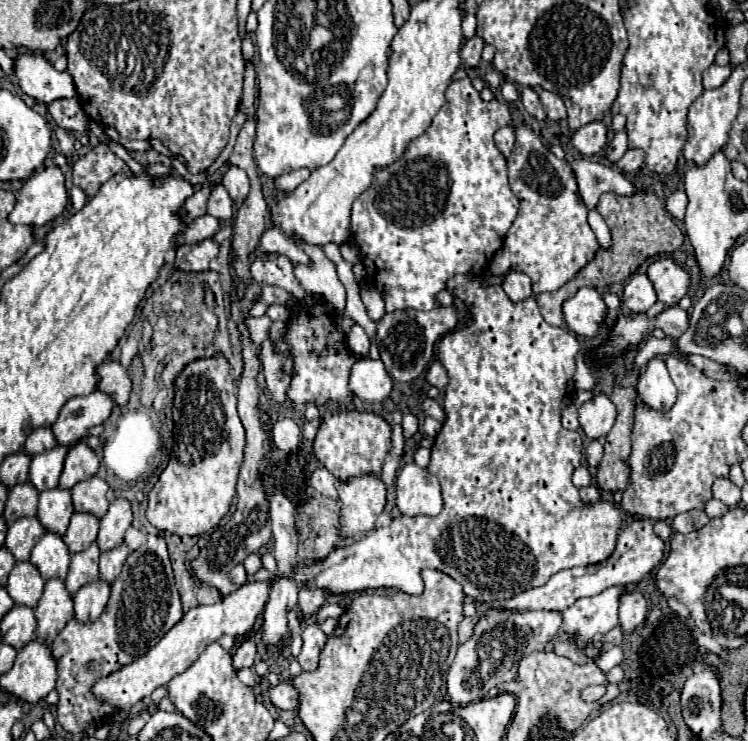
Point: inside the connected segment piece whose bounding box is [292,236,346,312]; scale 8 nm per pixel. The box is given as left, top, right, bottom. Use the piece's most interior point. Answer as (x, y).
(322, 280)

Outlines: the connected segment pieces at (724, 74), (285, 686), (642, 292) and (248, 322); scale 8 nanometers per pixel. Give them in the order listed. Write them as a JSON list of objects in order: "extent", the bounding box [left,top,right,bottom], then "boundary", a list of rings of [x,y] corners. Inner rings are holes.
[{"extent":[702,64,732,90],"boundary":[[[712,64],[712,66],[706,68],[704,74],[702,74],[702,78],[704,78],[704,88],[706,88],[706,90],[718,88],[720,84],[724,84],[724,80],[730,76],[730,72],[732,72],[732,68],[728,68],[728,66],[716,66],[716,64]]]},{"extent":[266,682,298,710],"boundary":[[[280,682],[276,686],[270,686],[266,690],[270,702],[278,708],[278,710],[294,710],[298,708],[298,696],[296,696],[296,688],[292,688],[292,684],[288,682]]]},{"extent":[622,272,656,312],"boundary":[[[636,272],[622,292],[622,306],[630,312],[646,312],[656,302],[656,292],[646,274]]]},{"extent":[242,316,272,350],"boundary":[[[242,316],[242,322],[250,334],[250,340],[256,344],[256,348],[260,350],[262,348],[262,342],[268,338],[268,330],[270,330],[270,324],[272,320],[268,316],[260,316],[260,318],[254,318],[254,316]]]}]

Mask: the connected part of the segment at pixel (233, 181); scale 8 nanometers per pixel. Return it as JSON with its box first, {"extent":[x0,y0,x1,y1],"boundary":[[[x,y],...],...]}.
{"extent":[222,166,250,206],"boundary":[[[230,166],[230,168],[224,172],[222,184],[224,184],[224,188],[228,190],[228,194],[232,196],[232,200],[234,200],[236,206],[240,206],[240,204],[246,200],[248,192],[250,192],[250,178],[248,178],[248,174],[246,174],[242,168],[238,168],[238,166]]]}

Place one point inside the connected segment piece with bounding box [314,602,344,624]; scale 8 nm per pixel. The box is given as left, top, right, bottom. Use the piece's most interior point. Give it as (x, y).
(328, 610)

